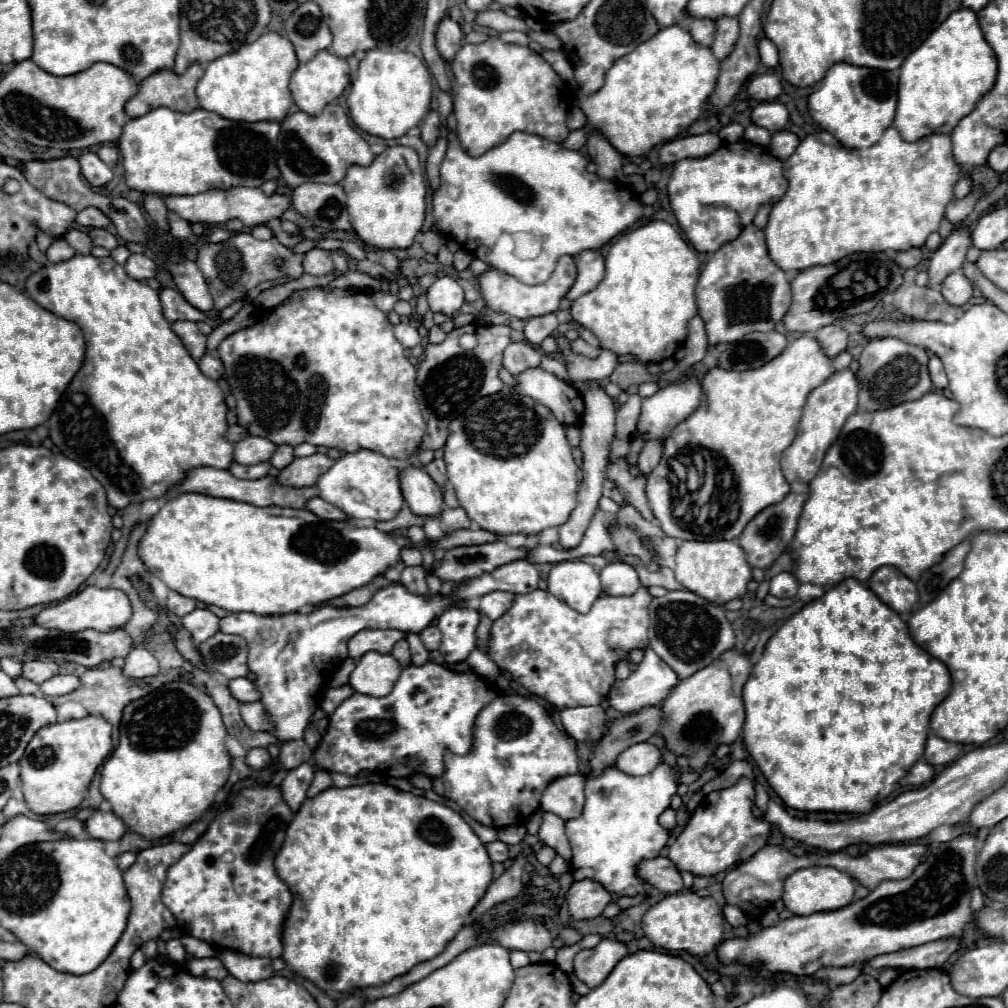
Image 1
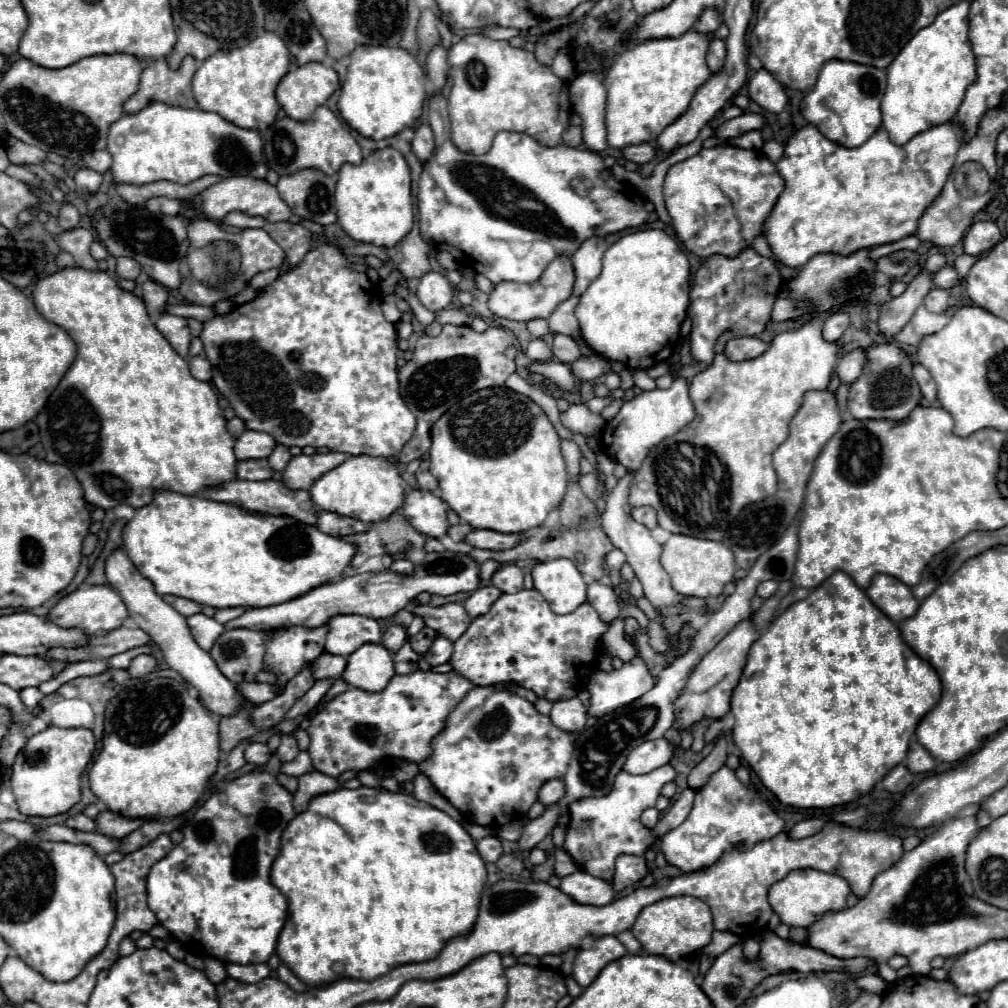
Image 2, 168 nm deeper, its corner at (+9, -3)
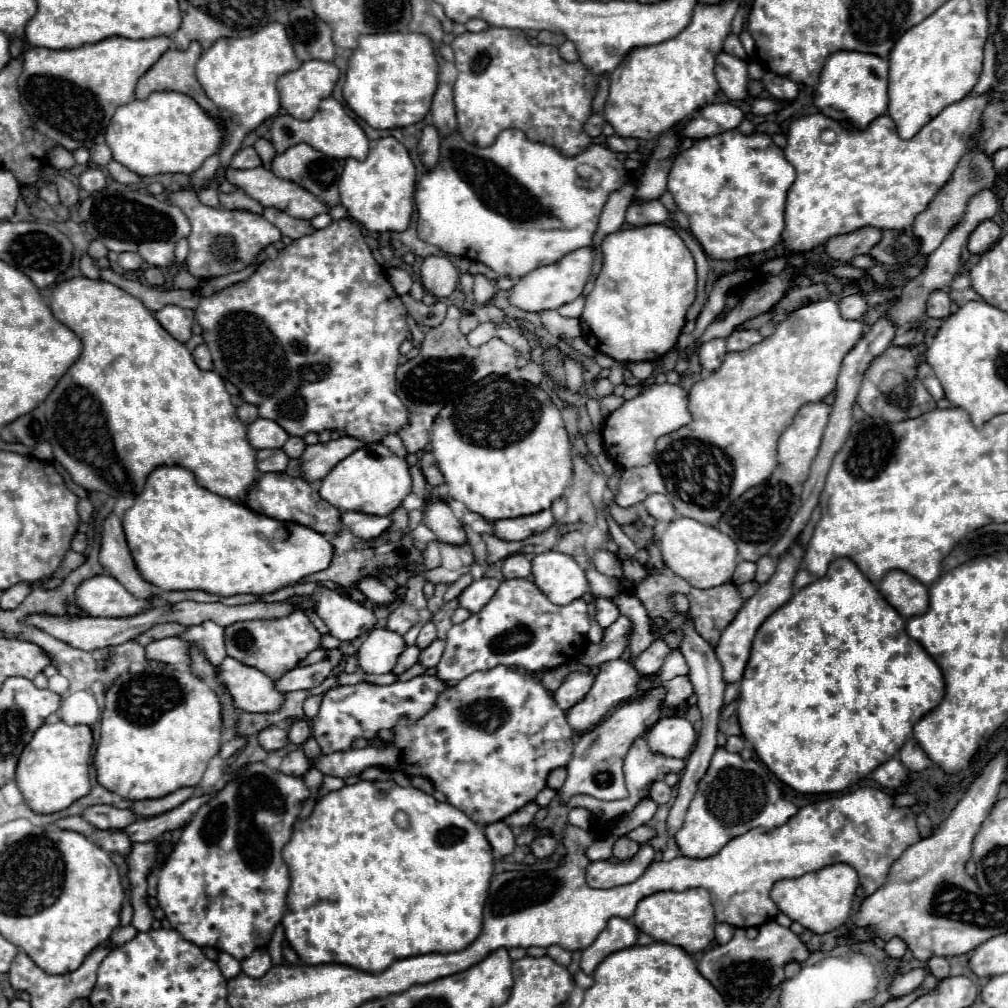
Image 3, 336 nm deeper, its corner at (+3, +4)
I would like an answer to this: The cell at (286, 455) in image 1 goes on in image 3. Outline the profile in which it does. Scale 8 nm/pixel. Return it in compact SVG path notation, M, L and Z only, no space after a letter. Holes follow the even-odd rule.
M288 437L288 441L286 441L284 447L282 447L282 451L284 451L290 459L298 459L304 449L306 449L306 443L302 441L302 437Z

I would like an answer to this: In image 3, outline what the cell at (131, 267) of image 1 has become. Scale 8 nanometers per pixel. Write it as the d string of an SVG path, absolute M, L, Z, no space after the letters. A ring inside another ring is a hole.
M122 253L118 259L118 265L124 271L138 271L138 269L142 269L144 261L142 261L142 257L138 257L138 253Z

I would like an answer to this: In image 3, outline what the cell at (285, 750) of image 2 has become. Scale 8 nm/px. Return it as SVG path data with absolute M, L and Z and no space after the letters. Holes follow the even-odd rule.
M304 719L294 721L294 725L288 731L288 741L294 743L294 745L304 745L308 737L310 737L310 725L308 725L308 721L304 721Z

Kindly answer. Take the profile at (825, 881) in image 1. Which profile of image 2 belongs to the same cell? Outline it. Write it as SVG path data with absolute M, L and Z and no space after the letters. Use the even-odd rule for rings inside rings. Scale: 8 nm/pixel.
M806 868L806 870L794 870L784 880L772 884L772 888L768 892L768 902L786 926L808 928L826 912L844 910L848 894L850 894L850 886L842 876Z

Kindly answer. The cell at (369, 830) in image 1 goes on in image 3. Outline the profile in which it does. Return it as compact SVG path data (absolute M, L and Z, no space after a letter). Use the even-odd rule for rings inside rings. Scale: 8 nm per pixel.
M358 781L354 785L346 785L338 791L330 791L324 795L310 817L296 823L292 839L282 849L282 859L290 871L290 891L288 891L288 911L282 917L284 933L292 949L298 953L304 965L322 965L322 963L340 963L350 965L368 973L380 973L388 965L392 965L396 959L424 955L424 953L450 953L450 951L462 951L466 945L478 937L482 929L482 909L484 901L488 897L490 879L494 875L494 857L490 843L484 837L484 831L466 817L460 809L452 807L450 803L438 803L432 795L414 789L414 787L400 787L394 781ZM396 811L404 811L408 815L410 825L406 829L400 829L394 821Z

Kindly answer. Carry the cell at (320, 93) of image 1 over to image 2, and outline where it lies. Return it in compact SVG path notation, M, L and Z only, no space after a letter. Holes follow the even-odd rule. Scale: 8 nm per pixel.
M310 62L290 70L276 88L280 108L292 120L310 120L312 112L322 106L338 88L338 74L322 62Z

